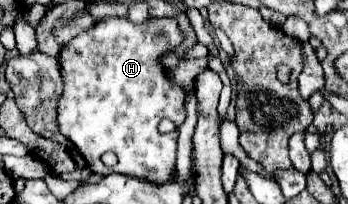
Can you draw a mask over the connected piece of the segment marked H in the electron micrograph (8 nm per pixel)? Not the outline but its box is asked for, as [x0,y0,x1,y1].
[58,18,186,184]

